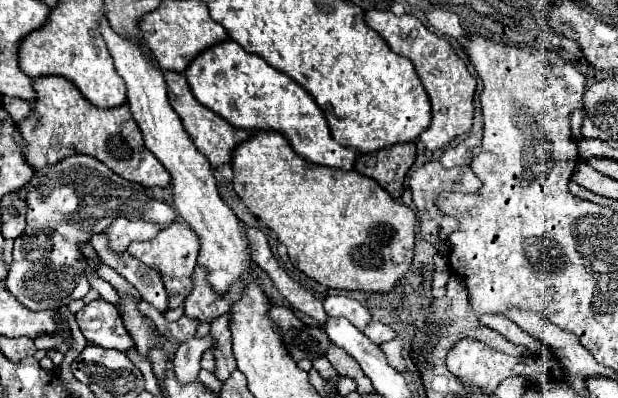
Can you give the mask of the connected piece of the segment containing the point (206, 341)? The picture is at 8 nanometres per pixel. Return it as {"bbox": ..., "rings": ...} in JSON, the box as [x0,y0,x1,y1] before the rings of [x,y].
{"bbox":[173,334,213,382],"rings":[[[205,334],[205,336],[193,336],[187,342],[181,342],[181,348],[177,350],[177,356],[173,358],[173,366],[177,372],[177,378],[181,382],[189,382],[195,380],[201,366],[201,356],[205,350],[213,348],[213,336]]]}

